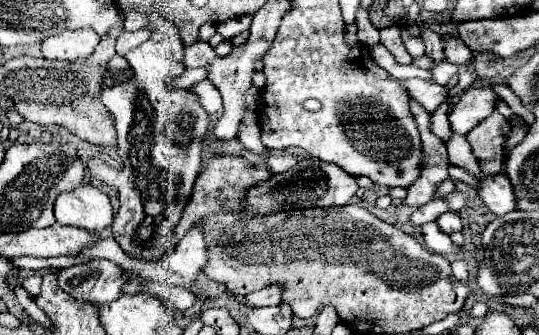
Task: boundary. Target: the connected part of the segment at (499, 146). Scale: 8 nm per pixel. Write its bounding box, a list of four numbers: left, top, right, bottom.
[469,111,509,175]

